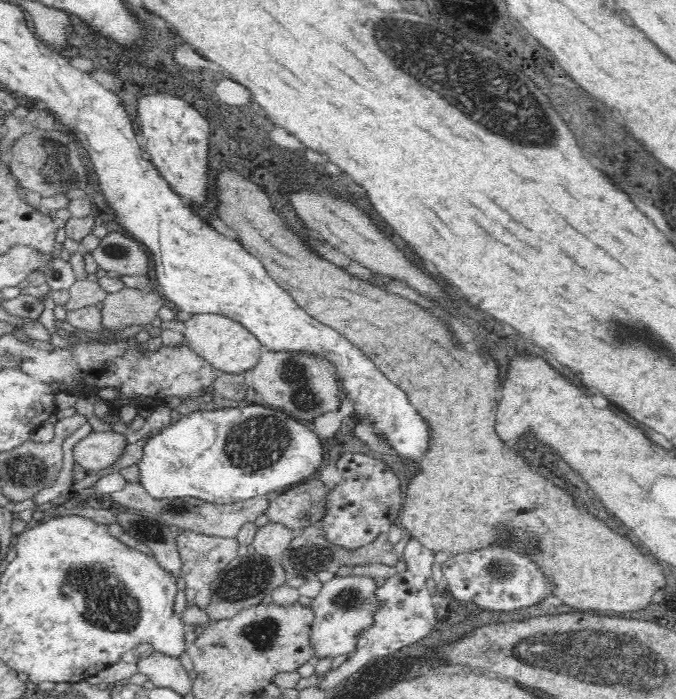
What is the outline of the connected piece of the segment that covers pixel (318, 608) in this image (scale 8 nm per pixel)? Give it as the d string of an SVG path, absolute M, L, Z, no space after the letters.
M363 575L337 576L322 583L318 594L312 598L309 609L313 613L313 619L308 624L306 645L312 649L314 658L322 658L339 654L345 654L354 648L354 634L356 630L370 624L372 602L372 590L377 584L376 579Z

